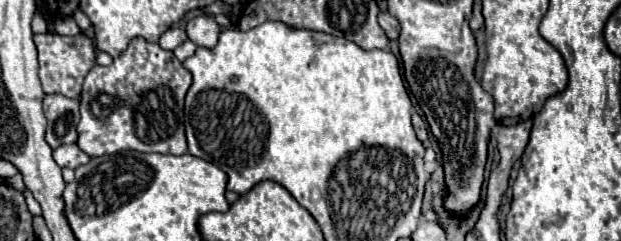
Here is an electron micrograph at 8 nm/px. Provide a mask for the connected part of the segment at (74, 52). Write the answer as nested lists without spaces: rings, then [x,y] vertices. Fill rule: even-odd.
[[[55,32],[33,36],[39,50],[39,80],[45,94],[63,94],[67,98],[77,98],[81,94],[81,84],[87,72],[95,66],[95,48],[85,34],[59,36]]]

